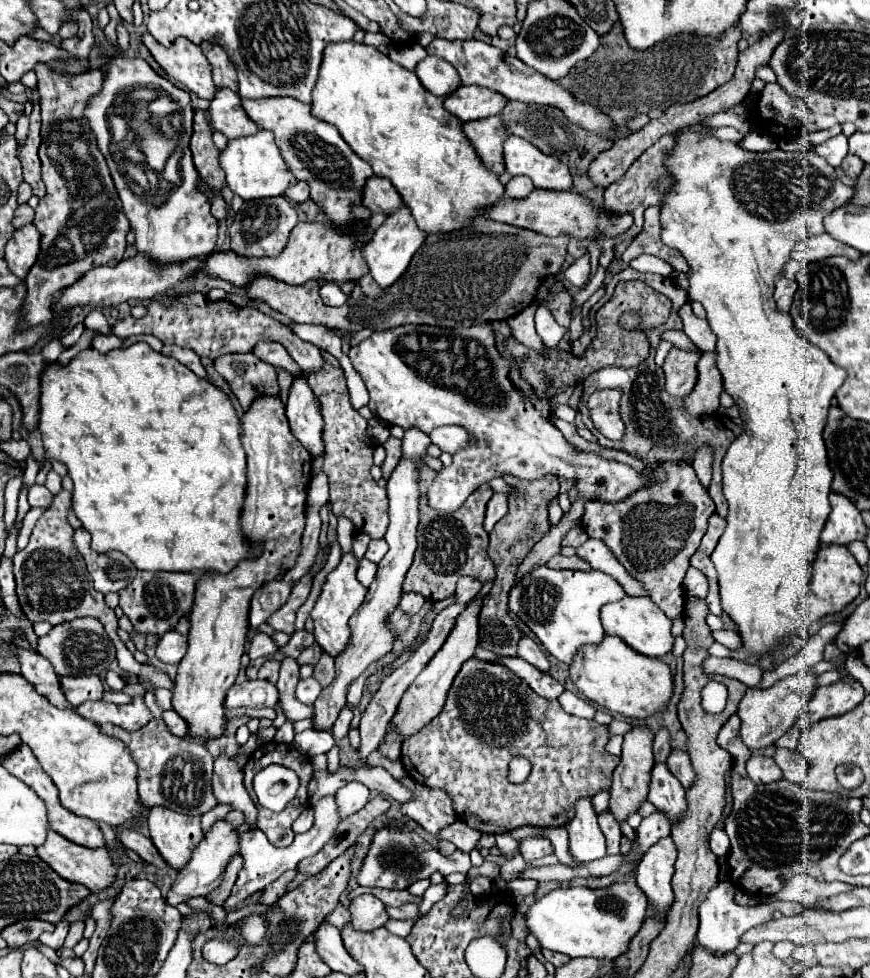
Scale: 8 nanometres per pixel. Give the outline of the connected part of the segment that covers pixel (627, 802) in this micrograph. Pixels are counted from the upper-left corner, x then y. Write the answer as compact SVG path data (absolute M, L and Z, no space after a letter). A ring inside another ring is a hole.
M633 726L625 734L623 742L623 754L621 762L613 772L613 784L611 784L611 800L609 800L609 810L615 814L617 822L627 820L631 812L639 808L639 804L647 798L649 792L649 780L651 780L651 768L653 768L653 730L649 726Z

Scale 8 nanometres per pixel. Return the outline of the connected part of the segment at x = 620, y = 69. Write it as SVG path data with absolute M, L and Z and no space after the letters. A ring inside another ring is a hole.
M617 22L611 32L601 36L599 52L571 68L571 72L563 80L557 80L557 84L567 88L579 102L591 104L605 116L611 116L613 132L617 140L621 140L631 134L627 126L631 118L651 112L653 108L665 110L671 104L693 102L729 82L737 66L739 38L741 30L731 26L723 36L679 34L679 44L677 38L667 38L645 52L635 52L635 48L627 44L623 28Z

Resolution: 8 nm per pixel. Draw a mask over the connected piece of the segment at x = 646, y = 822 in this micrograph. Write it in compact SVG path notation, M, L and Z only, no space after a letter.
M655 810L647 818L643 818L643 822L637 828L639 844L641 844L637 860L641 860L641 856L645 854L645 850L651 844L655 844L663 836L669 836L669 830L671 830L671 820L667 820L667 816L663 816L663 812L659 812L659 810Z

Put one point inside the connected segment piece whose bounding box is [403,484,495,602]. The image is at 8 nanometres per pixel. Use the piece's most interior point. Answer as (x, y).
(452, 545)

